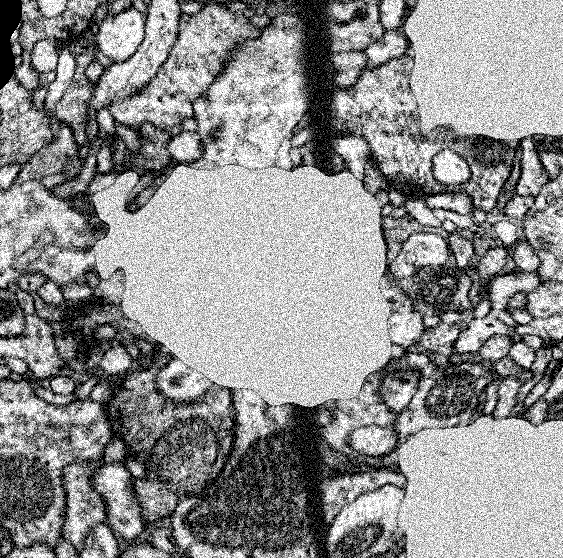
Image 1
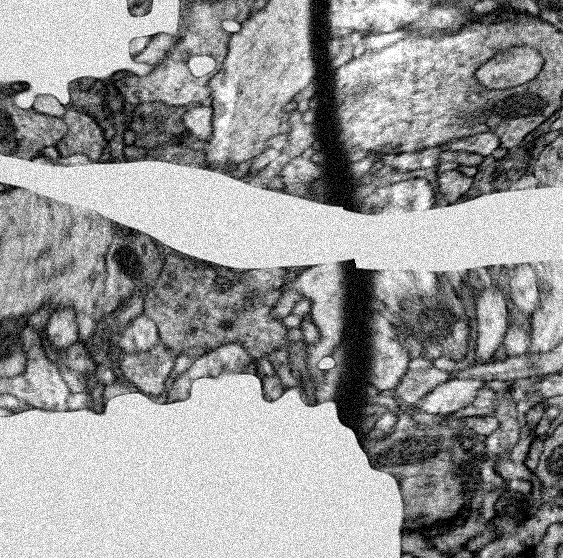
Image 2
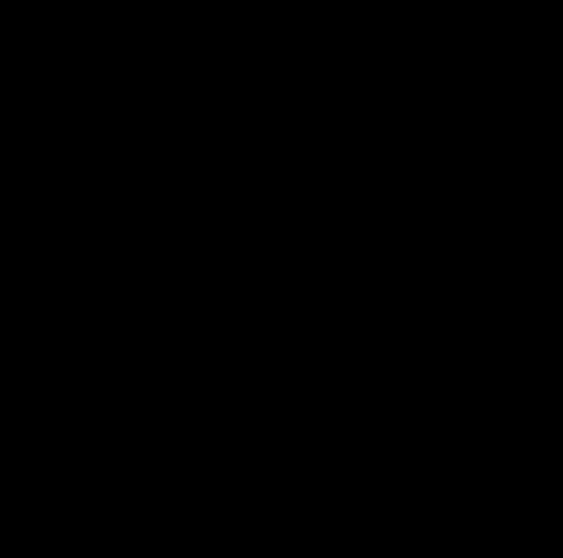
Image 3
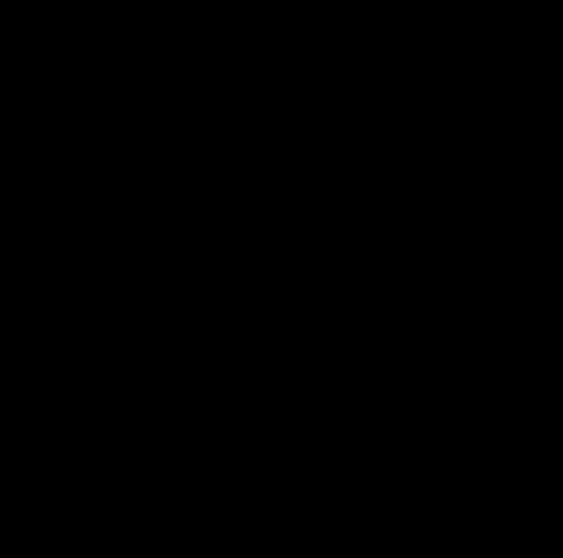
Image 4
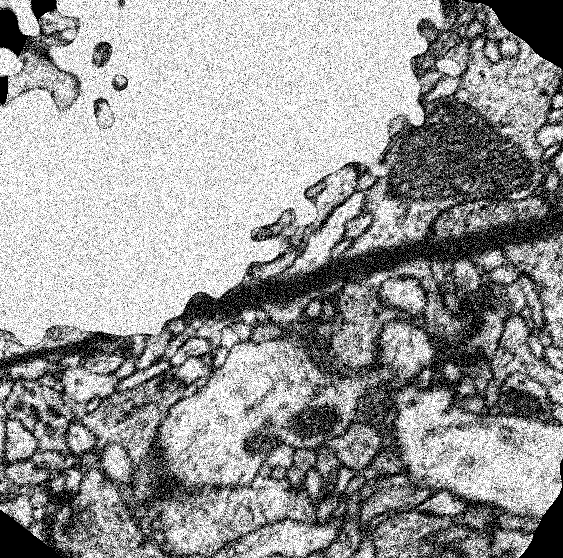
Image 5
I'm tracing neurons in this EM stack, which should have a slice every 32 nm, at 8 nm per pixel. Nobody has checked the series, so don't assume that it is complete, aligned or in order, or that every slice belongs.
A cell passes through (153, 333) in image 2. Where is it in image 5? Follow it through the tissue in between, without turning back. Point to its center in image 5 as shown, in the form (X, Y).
(407, 347)

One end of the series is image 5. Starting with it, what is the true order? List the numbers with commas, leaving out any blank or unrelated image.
5, 1, 2

